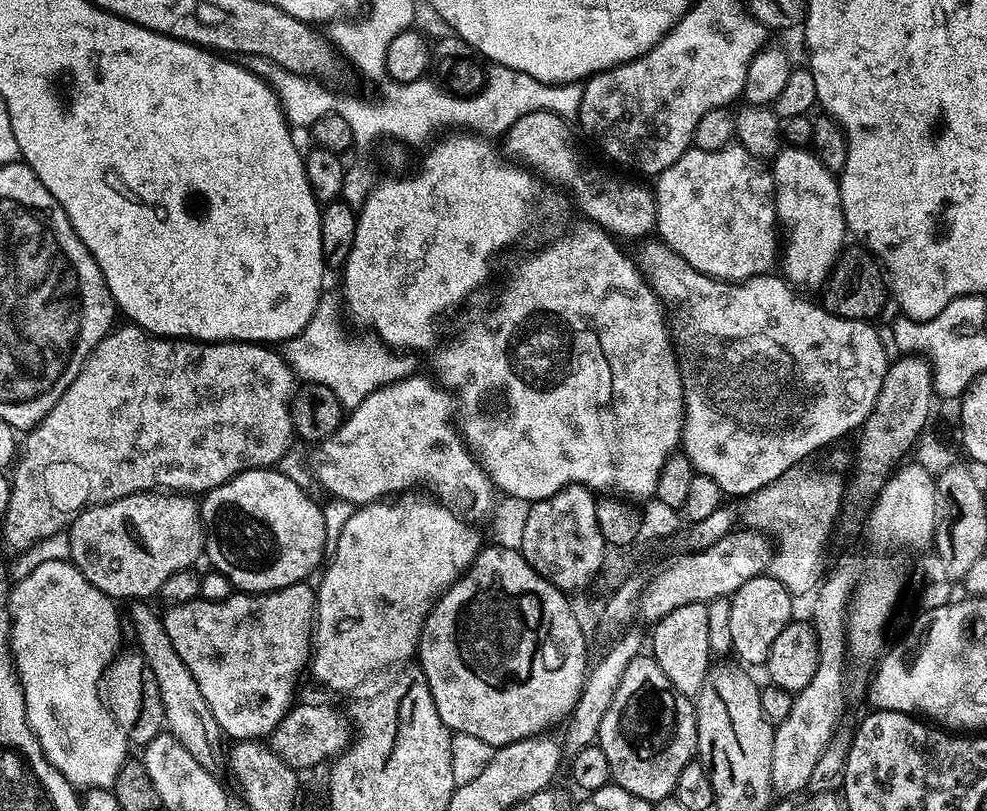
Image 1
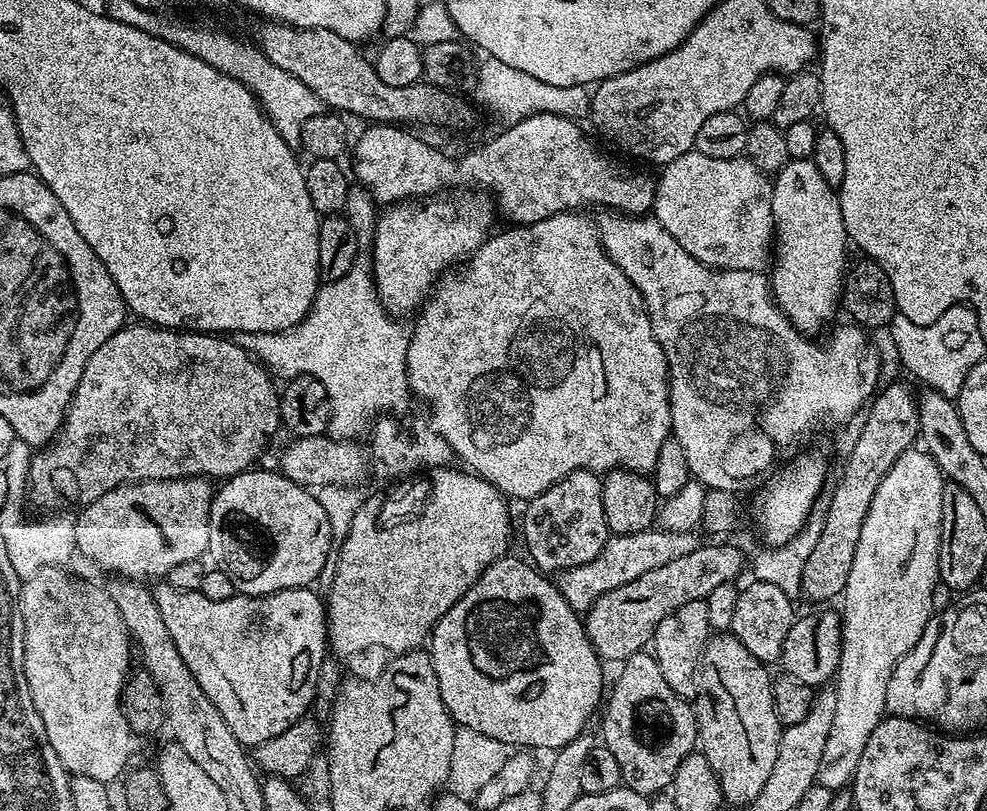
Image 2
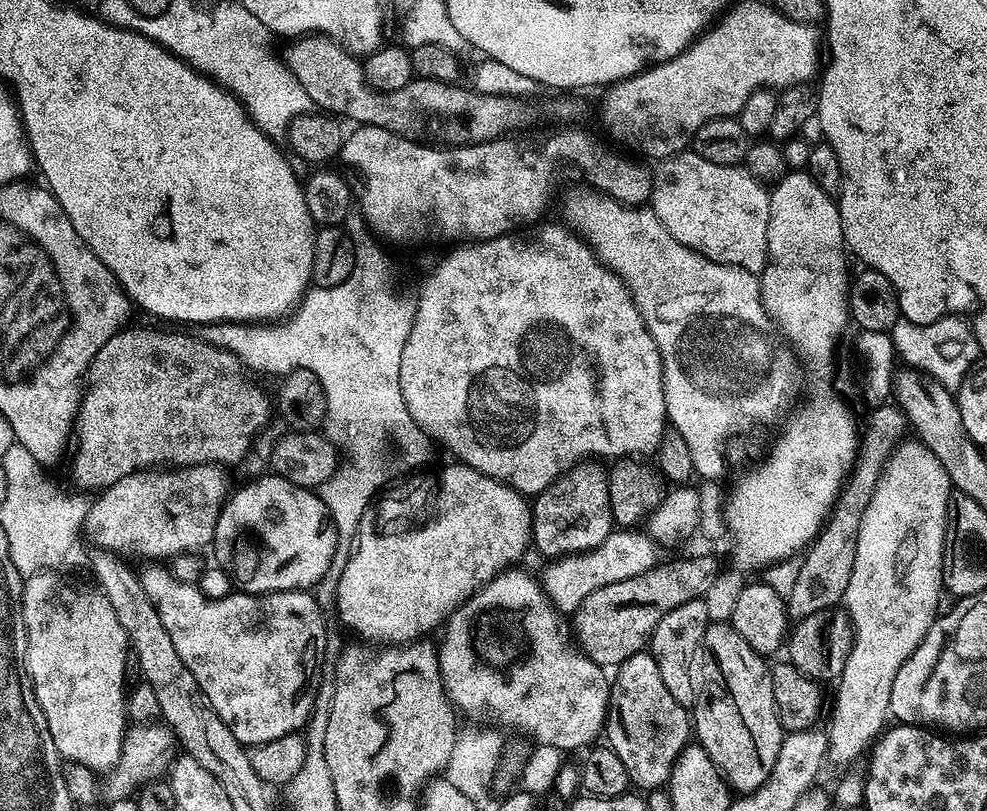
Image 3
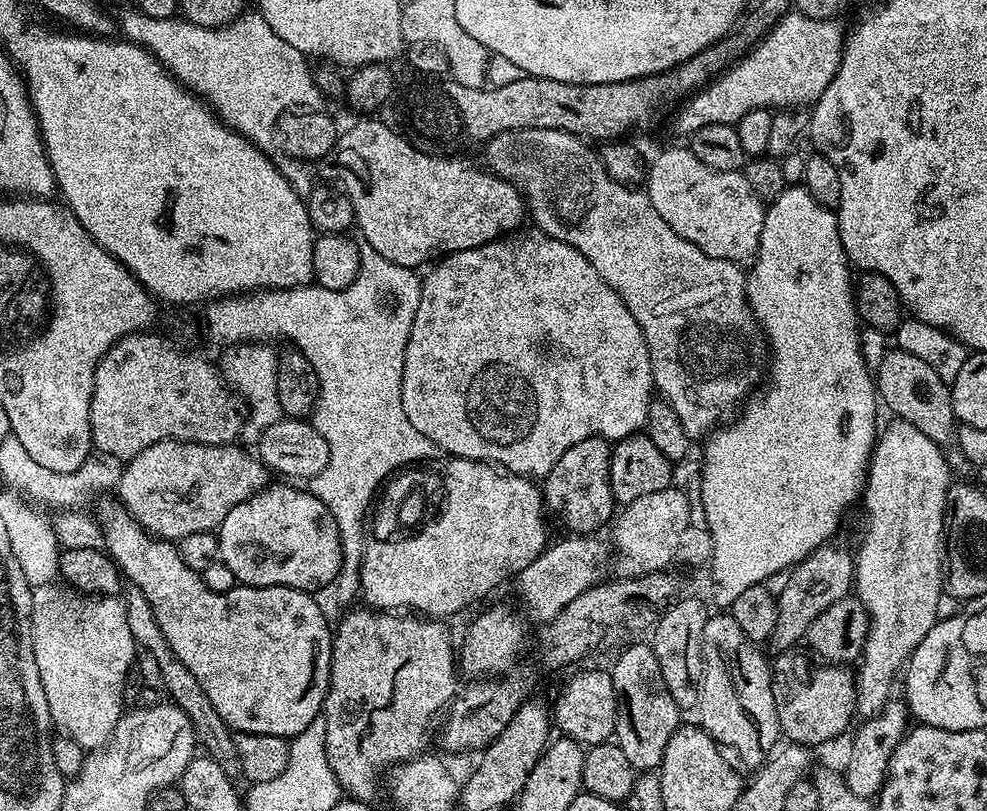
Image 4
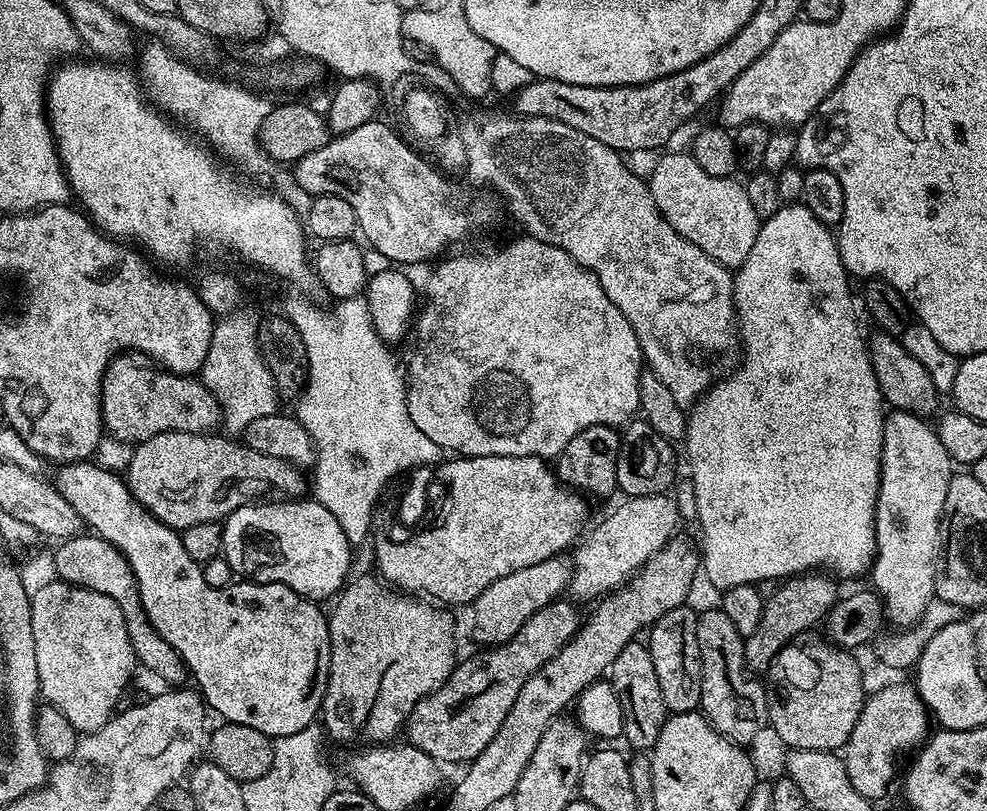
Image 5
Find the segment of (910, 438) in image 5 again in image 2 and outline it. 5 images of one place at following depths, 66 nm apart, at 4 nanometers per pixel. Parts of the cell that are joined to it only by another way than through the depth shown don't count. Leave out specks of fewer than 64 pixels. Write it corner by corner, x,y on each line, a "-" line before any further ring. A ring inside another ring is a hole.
911,448
904,451
895,460
894,466
890,468
881,485
878,486
878,490
875,491
874,500
870,504
870,511
866,516
866,521
862,524
861,537
858,538
858,547
854,554
853,565
850,566
849,577
842,593
842,601
844,600
844,608
842,607
842,641
840,643
840,665
836,668
834,677
834,691
836,694
834,722
830,722
830,734
826,738
826,750
822,750
822,762
818,762
817,784
833,790
840,790
856,775
856,767
862,758
862,750
866,750
866,738
870,738
874,726
878,726
878,722
883,720
886,715
884,703
886,702
886,686
890,682
890,674
896,663
918,642
918,638
922,638
922,630
926,630
929,620
933,619
932,599
934,598
934,590
939,585
942,490
945,483
946,478
932,456
923,449

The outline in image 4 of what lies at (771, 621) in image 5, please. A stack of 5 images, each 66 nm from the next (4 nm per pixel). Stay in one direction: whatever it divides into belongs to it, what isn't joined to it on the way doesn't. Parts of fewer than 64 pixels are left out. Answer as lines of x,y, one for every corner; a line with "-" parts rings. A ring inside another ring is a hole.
829,542
823,544
821,548
816,548
799,564
795,565
789,571
789,581
786,588
778,598
778,607
780,613
776,619
776,630
772,633
771,643
776,644
775,651
777,653
787,652
795,649
796,644
801,643
802,638
807,637
808,627
810,622
814,622
814,618
818,618
818,614
822,614
822,610
826,610
826,606
834,606
834,602
838,602
844,596
849,595
853,591
853,571
854,571
854,556
853,553
847,552
842,545
836,544
837,542

